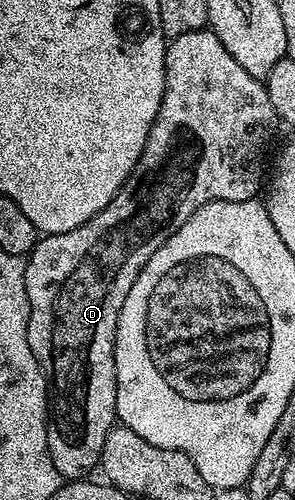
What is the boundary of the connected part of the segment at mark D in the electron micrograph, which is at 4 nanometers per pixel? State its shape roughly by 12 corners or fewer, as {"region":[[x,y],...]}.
{"region":[[211,29],[169,39],[135,169],[25,259],[62,480],[118,422],[117,315],[203,205],[257,199],[275,116]]}

